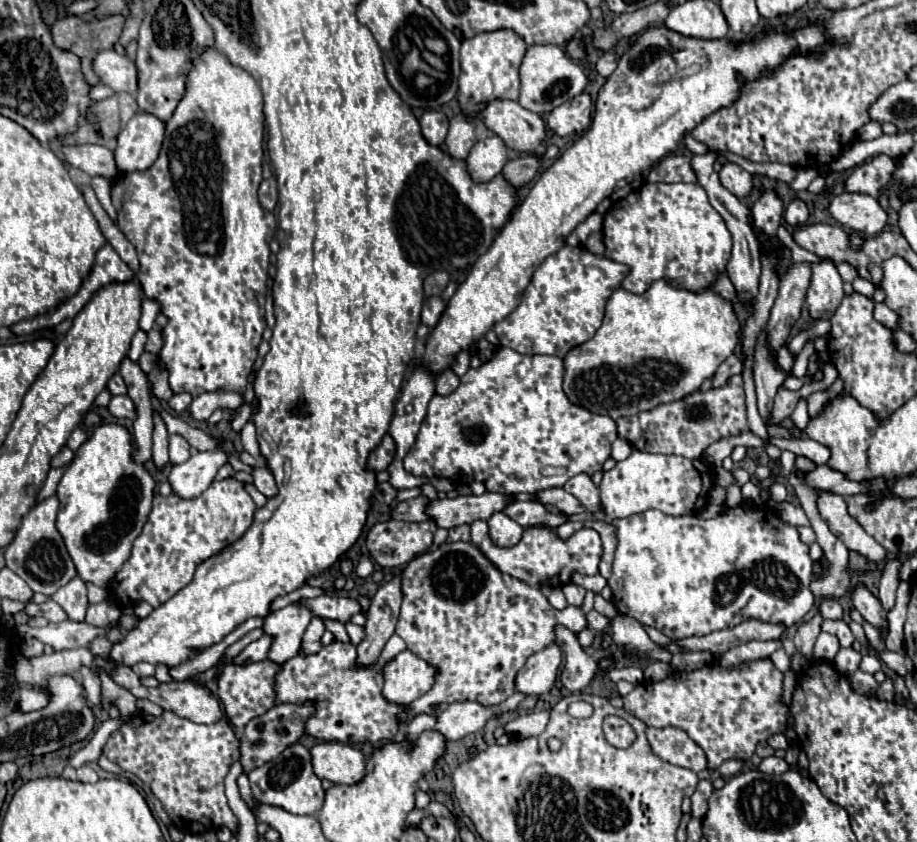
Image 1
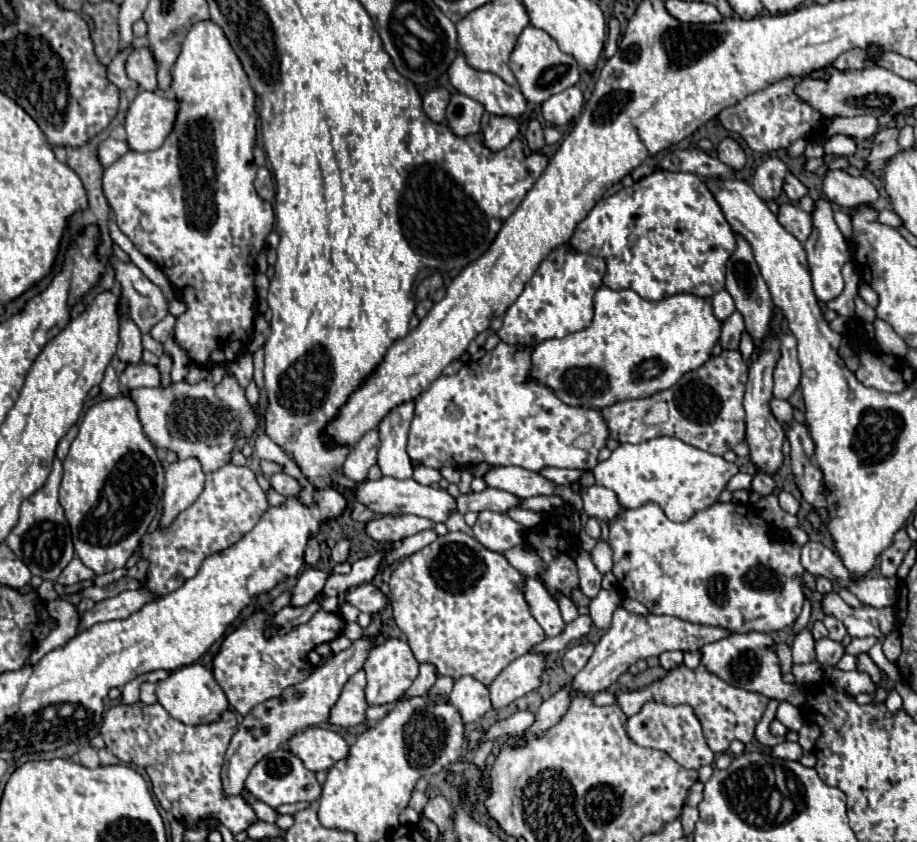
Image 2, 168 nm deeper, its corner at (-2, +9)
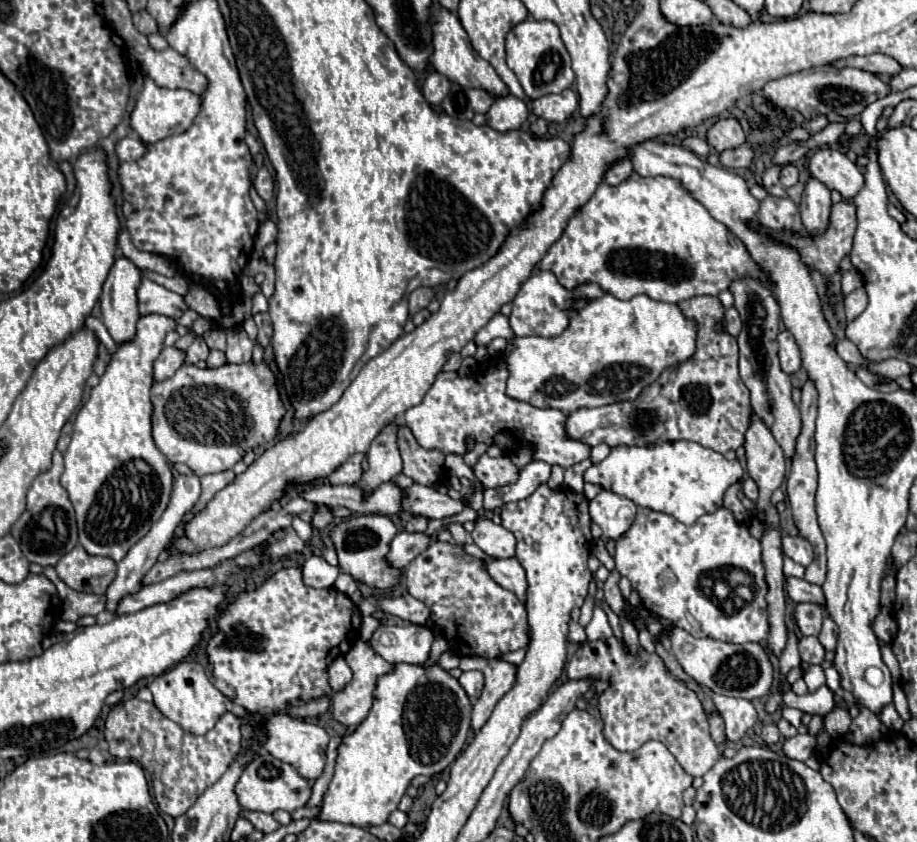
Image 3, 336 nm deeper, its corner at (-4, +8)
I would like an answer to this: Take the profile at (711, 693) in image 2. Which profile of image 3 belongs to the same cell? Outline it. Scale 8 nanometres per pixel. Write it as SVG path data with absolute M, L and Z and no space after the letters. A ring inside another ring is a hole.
M720 711L708 713L708 721L710 721L710 735L712 735L712 741L714 741L716 745L726 743L726 733L724 733L726 725L724 725L724 719L722 719Z

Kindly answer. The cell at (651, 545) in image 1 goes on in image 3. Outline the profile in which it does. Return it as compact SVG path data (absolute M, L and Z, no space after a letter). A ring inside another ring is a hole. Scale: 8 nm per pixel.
M638 507L632 527L616 541L614 561L616 571L622 577L628 577L632 589L640 595L644 609L670 619L690 635L728 643L766 643L770 633L770 613L766 603L766 569L762 565L762 545L750 535L744 523L736 521L730 509L720 507L714 513L702 515L694 525L682 525L668 513Z

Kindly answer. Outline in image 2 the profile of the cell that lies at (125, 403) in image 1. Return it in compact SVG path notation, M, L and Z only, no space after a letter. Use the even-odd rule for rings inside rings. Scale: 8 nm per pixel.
M226 374L220 384L212 380L200 380L196 384L182 380L170 382L168 386L134 388L130 394L138 406L138 418L150 442L156 448L176 452L180 460L196 458L206 474L228 464L236 440L250 438L260 422L256 412L258 406L246 400L244 388L232 374Z

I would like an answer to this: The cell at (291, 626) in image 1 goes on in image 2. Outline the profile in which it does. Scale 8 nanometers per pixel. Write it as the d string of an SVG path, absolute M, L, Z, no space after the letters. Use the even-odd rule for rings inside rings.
M306 566L306 570L300 574L300 578L298 578L298 582L296 582L294 590L292 590L292 606L310 604L312 598L322 592L328 576L330 574L324 572L324 570Z

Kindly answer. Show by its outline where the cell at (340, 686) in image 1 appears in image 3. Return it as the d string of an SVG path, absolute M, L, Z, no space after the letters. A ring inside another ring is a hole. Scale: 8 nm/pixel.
M338 657L330 669L328 669L328 675L330 675L330 687L334 693L340 693L348 683L350 683L350 677L352 677L352 669L346 665L344 657Z

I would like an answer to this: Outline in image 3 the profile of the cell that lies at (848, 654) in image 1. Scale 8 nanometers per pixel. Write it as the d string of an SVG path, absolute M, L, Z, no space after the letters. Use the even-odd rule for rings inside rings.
M802 637L798 643L798 649L800 649L800 657L804 663L810 663L810 665L824 663L826 651L822 649L822 643L816 637Z

